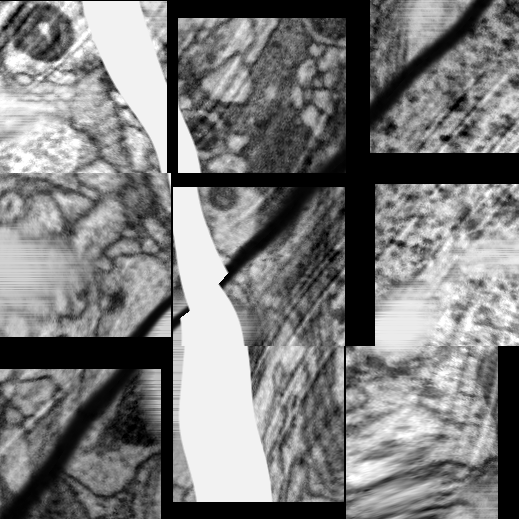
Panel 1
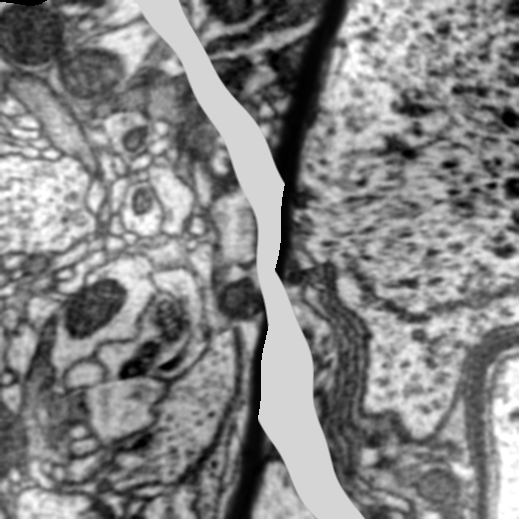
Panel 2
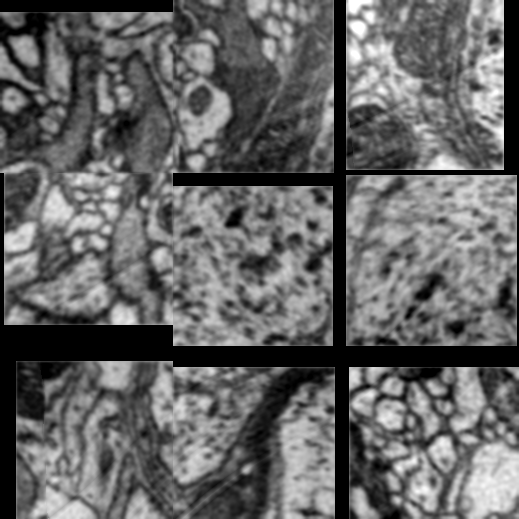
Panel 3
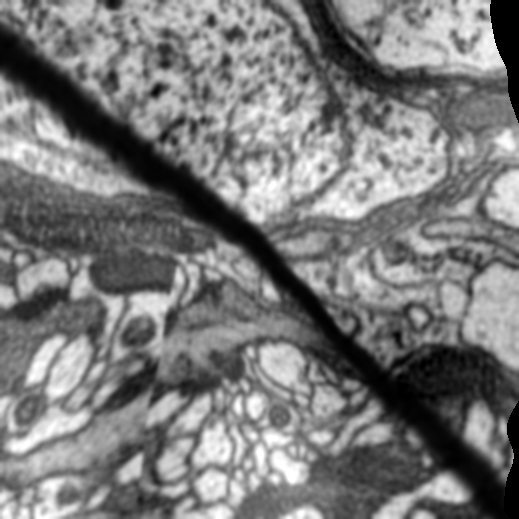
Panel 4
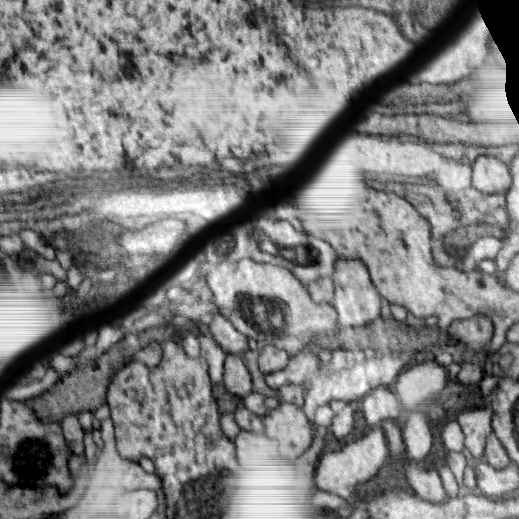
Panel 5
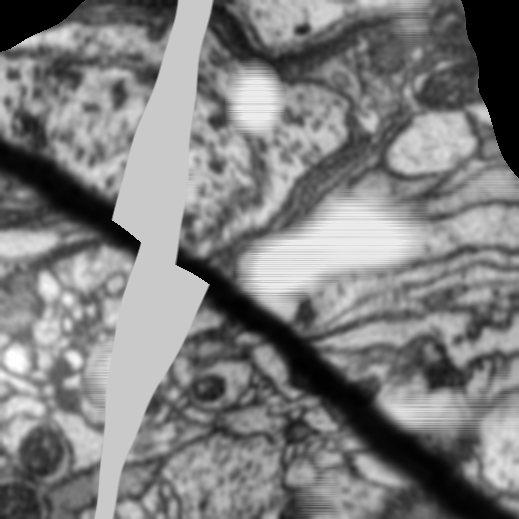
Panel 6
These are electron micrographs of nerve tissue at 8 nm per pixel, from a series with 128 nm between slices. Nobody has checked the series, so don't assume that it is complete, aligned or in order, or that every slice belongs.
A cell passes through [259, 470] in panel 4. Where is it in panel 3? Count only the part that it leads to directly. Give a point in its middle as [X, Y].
[396, 450]

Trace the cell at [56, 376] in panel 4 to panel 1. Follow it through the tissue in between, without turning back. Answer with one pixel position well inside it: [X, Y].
[229, 167]

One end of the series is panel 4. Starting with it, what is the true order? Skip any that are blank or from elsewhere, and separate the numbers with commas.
4, 3, 1, 5, 2, 6

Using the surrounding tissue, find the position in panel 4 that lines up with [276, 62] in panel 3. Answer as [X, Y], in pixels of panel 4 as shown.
[79, 261]

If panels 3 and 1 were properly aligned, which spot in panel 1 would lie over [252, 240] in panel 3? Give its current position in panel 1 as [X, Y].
[478, 238]

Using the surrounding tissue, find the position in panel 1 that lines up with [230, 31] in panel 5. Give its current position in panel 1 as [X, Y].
[490, 301]

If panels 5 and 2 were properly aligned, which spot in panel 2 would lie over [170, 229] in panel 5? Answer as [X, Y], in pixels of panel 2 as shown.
[245, 236]

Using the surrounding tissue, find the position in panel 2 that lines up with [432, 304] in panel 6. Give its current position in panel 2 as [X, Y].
[222, 449]

